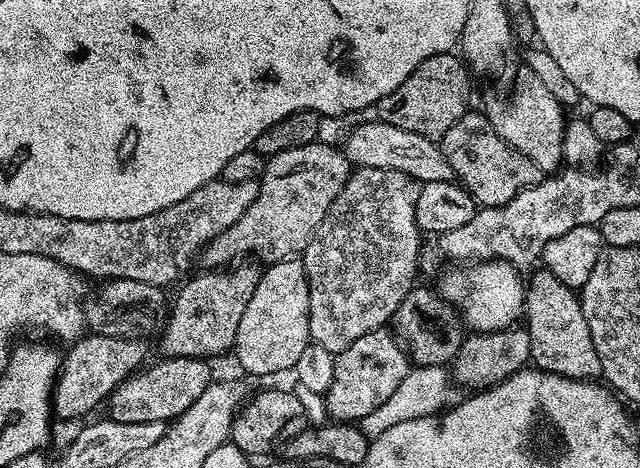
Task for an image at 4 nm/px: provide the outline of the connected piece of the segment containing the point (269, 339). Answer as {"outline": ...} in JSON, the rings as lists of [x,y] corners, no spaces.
{"outline":[[[288,259],[268,264],[260,272],[253,299],[245,306],[245,315],[237,326],[233,354],[239,365],[255,377],[294,370],[301,351],[311,341],[309,331],[309,287],[303,273],[303,262]]]}

